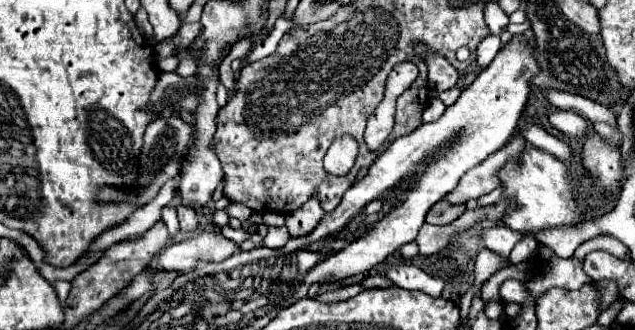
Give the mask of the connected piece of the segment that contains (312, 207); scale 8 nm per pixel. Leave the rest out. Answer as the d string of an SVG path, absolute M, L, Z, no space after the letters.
M313 197L311 201L307 201L301 209L297 209L295 213L289 213L285 217L285 225L291 233L291 237L301 237L311 233L311 229L317 227L319 219L323 219L325 211L321 209L321 203Z

